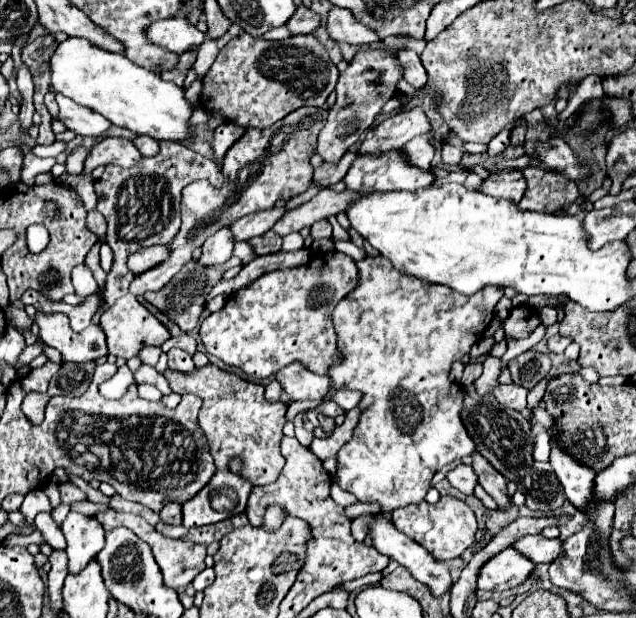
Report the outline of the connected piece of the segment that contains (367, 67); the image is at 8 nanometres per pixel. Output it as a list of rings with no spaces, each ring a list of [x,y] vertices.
[[[375,48],[375,50],[361,50],[355,54],[347,70],[339,74],[335,86],[337,102],[329,108],[327,124],[319,134],[317,154],[327,164],[337,164],[343,158],[343,154],[361,138],[361,134],[373,124],[375,116],[381,112],[381,106],[395,94],[399,78],[401,78],[401,66],[397,64],[393,52],[387,52],[385,48]]]

